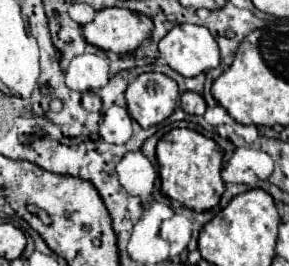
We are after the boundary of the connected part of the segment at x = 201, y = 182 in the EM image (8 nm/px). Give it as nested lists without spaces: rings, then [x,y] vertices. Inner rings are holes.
[[[172,129],[168,131],[156,145],[156,159],[160,165],[160,189],[166,197],[180,201],[182,205],[186,205],[192,211],[206,211],[212,209],[220,203],[220,197],[224,193],[224,181],[220,177],[222,171],[222,149],[216,141],[204,137],[198,131],[190,131],[190,129]]]

